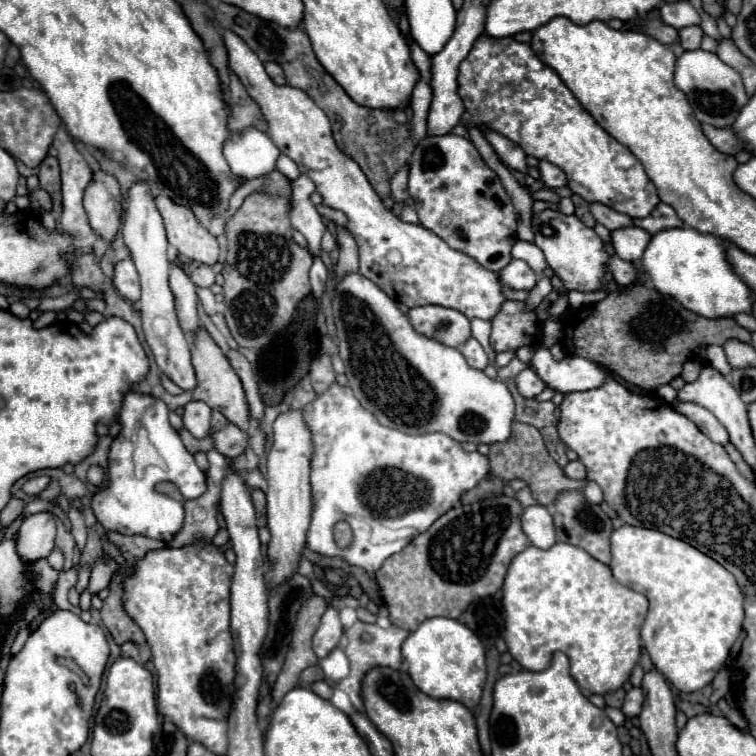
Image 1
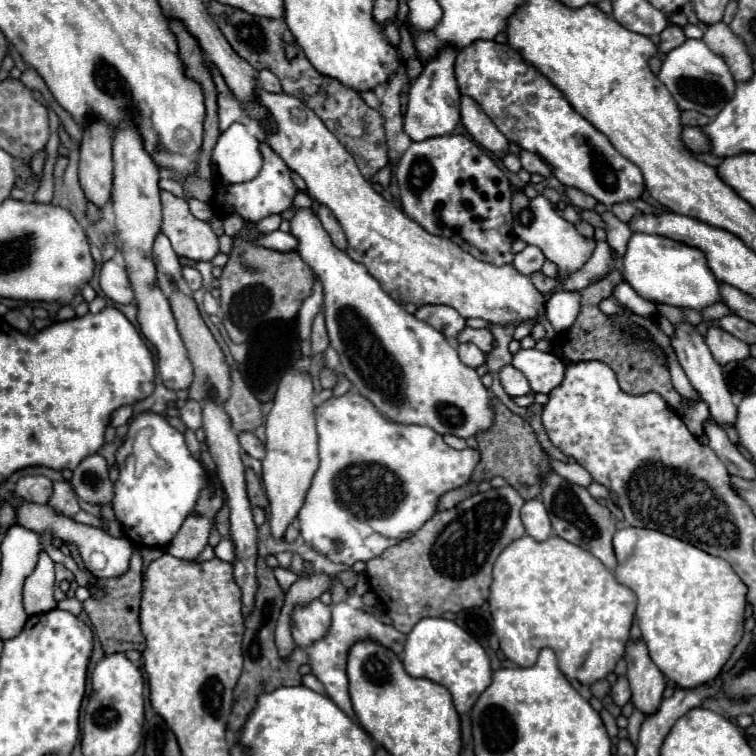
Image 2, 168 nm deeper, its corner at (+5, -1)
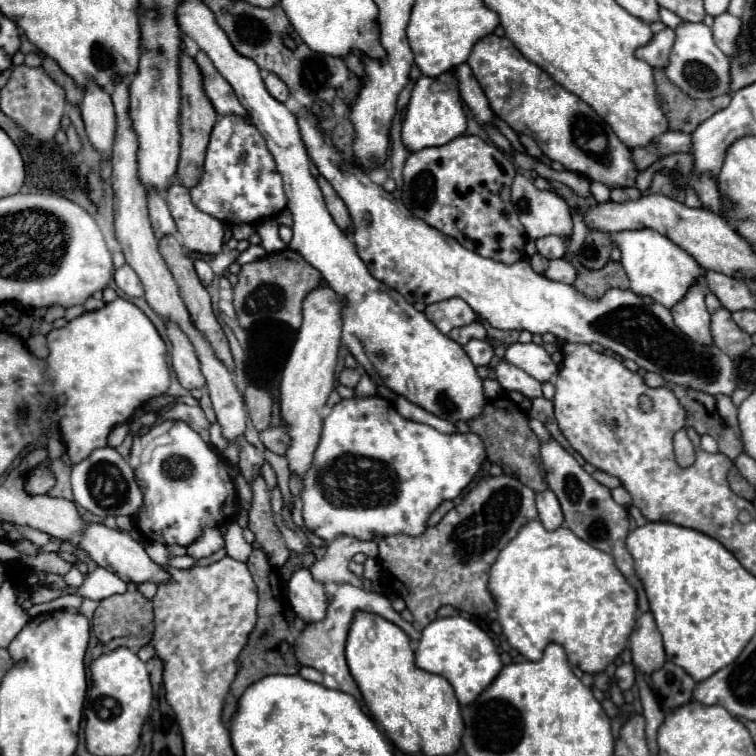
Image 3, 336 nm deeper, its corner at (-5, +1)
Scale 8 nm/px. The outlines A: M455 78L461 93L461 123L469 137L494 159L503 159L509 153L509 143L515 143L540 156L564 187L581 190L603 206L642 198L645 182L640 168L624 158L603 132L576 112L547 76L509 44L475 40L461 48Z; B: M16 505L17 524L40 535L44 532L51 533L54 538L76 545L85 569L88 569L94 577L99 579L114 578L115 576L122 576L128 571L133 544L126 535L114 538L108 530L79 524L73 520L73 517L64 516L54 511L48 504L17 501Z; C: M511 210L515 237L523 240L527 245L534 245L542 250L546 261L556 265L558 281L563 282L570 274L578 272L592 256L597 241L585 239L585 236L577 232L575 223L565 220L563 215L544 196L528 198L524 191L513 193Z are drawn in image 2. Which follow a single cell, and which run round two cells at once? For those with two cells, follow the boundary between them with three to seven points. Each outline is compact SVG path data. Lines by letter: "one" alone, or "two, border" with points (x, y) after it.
A: two, border (461, 95), (464, 94), (471, 97), (509, 142)
B: one
C: one

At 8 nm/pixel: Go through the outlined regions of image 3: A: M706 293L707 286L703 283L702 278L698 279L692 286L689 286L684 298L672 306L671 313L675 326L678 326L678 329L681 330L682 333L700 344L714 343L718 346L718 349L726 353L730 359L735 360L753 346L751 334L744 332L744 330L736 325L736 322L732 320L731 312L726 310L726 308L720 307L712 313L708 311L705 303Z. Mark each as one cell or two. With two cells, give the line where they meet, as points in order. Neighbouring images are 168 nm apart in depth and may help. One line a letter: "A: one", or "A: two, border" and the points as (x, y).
A: two, border (711, 313), (709, 317), (709, 334), (713, 342)

